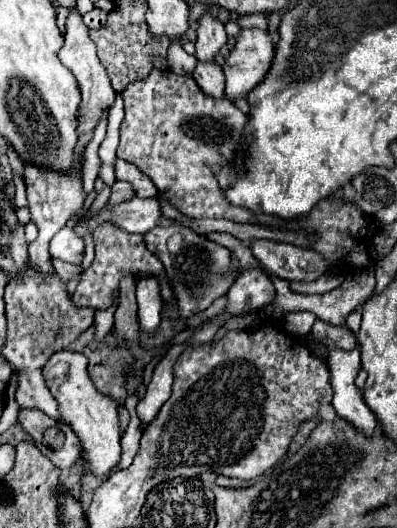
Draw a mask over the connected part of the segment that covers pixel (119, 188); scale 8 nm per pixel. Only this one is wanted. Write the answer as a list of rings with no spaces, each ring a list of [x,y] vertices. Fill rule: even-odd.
[[[116,181],[114,185],[112,185],[112,195],[110,195],[110,205],[116,205],[116,203],[122,203],[122,201],[126,201],[126,199],[130,199],[130,197],[134,197],[134,191],[132,191],[132,187],[130,187],[130,183],[126,183],[126,181]]]

